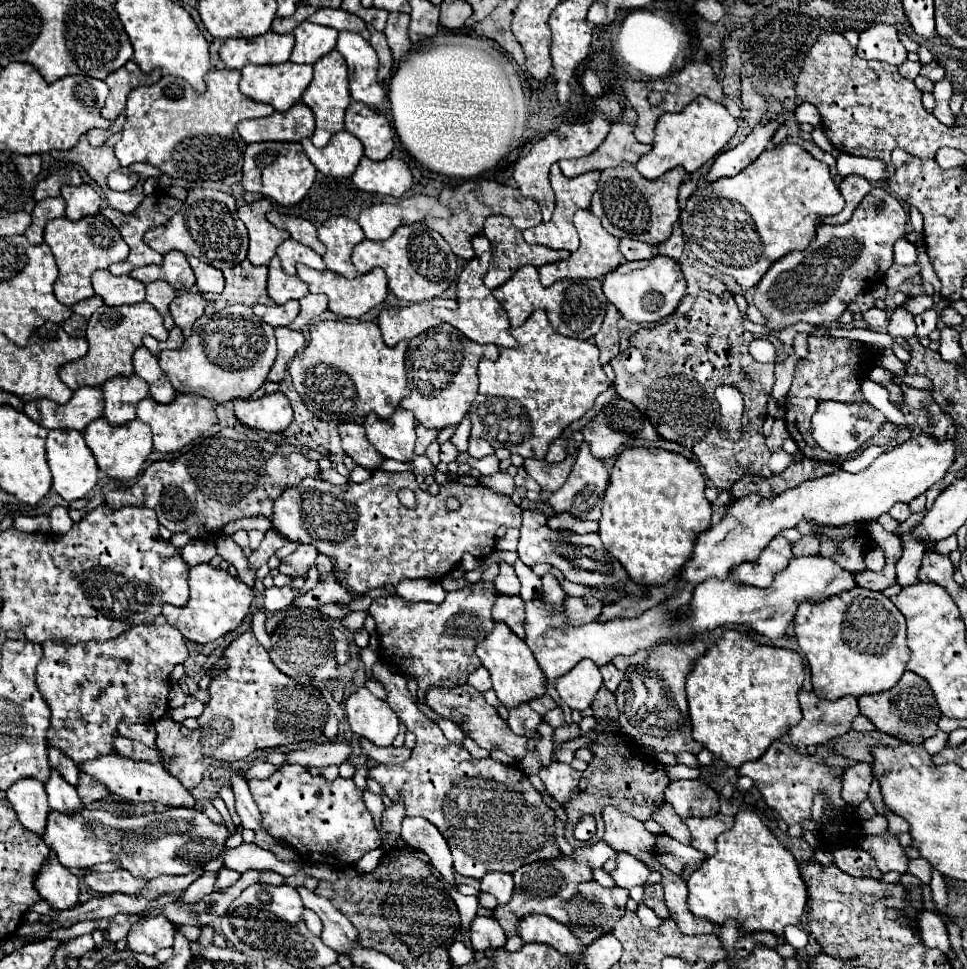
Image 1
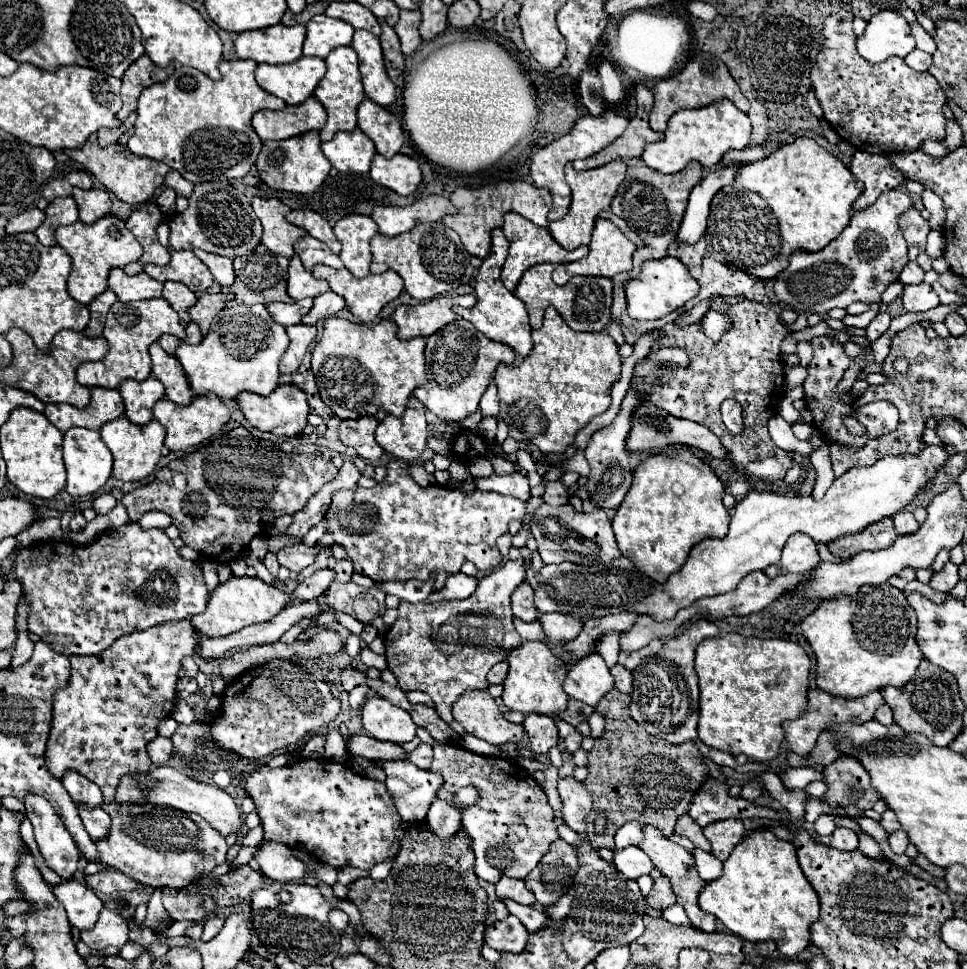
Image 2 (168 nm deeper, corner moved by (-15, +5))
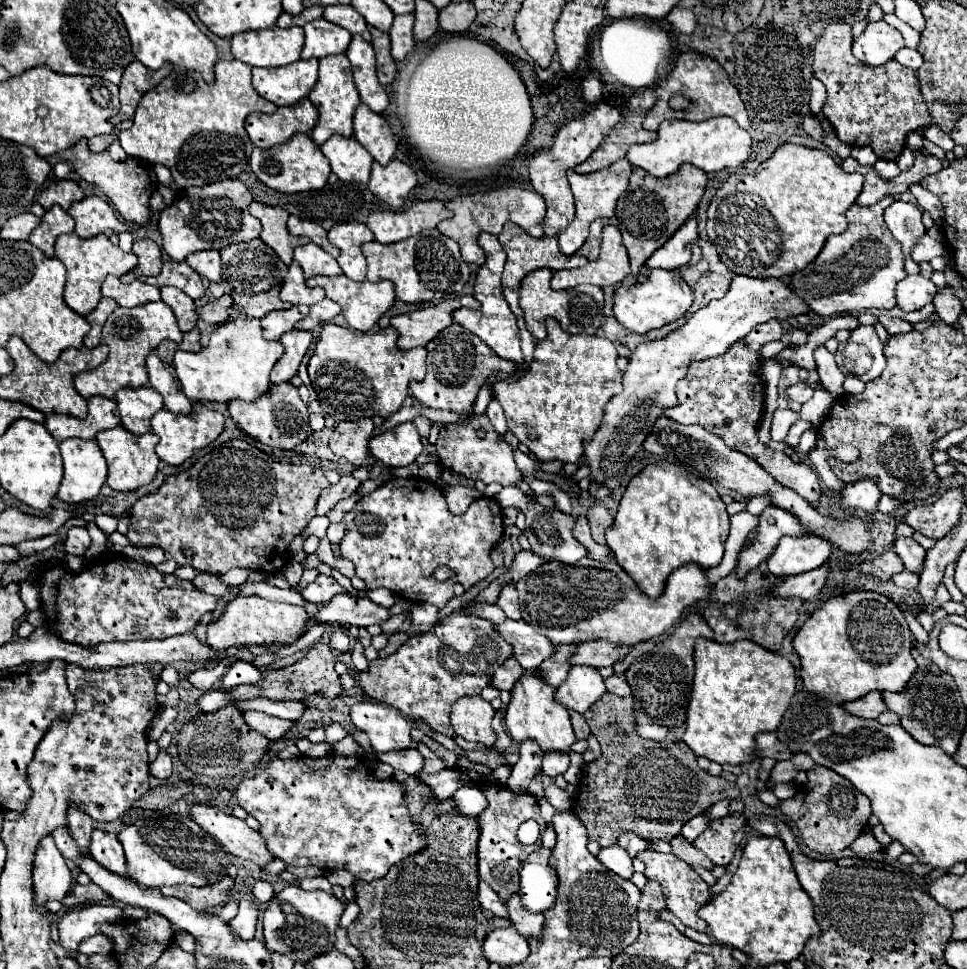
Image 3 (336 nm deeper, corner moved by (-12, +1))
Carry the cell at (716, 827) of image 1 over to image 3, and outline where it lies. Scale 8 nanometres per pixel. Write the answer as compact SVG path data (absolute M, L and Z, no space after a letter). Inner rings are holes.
M728 814L708 824L708 828L694 840L694 846L706 854L716 866L728 866L744 838L746 818L742 814Z

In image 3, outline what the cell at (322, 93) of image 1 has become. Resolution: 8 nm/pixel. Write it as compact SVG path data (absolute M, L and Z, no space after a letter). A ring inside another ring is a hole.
M336 54L336 56L326 56L320 60L320 74L318 74L318 82L314 84L314 88L308 94L310 102L318 108L318 124L314 126L310 138L322 146L330 136L340 134L344 138L352 136L352 116L356 106L360 104L358 98L358 90L354 86L352 80L352 72L350 72L350 62L346 58L346 54Z

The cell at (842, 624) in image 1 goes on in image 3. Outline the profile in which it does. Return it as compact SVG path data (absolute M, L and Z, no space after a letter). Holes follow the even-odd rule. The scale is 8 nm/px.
M848 592L826 600L796 632L794 652L800 656L800 676L808 692L814 692L834 704L844 704L866 696L872 690L878 692L902 692L910 676L916 672L916 662L910 654L912 634L904 620L904 612L886 596L876 592Z

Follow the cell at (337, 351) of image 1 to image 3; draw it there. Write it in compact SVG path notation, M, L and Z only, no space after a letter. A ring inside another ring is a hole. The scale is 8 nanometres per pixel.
M324 324L320 338L316 342L316 350L308 362L312 388L318 394L318 402L322 410L334 416L336 420L352 420L352 422L362 420L362 418L372 418L372 416L388 418L390 414L398 412L404 398L408 396L410 380L424 380L426 348L412 348L408 352L402 352L396 346L396 340L398 340L398 332L392 326L376 334L360 334L360 332L352 332L336 324Z

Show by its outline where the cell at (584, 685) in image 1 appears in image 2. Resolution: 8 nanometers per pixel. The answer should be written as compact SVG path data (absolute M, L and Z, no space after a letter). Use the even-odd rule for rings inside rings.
M587 654L567 674L563 690L589 706L595 706L613 688L611 672L599 654Z

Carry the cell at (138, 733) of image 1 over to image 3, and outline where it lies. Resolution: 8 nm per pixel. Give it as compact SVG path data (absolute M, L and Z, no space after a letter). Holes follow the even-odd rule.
M166 750L158 752L158 758L154 764L150 764L150 774L158 780L166 780L172 776L172 764L170 764L170 756Z

